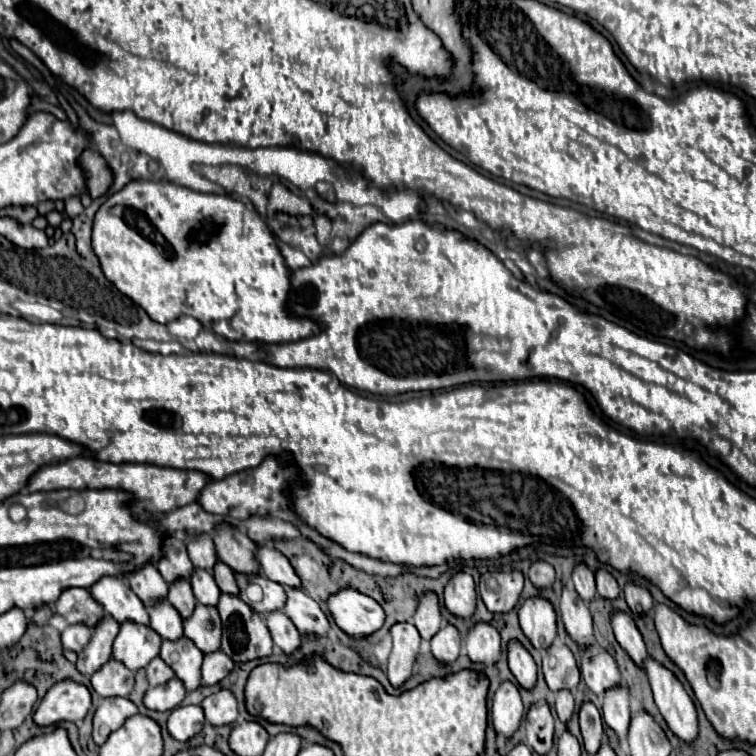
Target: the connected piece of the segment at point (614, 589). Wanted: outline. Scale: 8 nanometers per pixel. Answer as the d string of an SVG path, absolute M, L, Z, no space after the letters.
M598 571L596 573L596 589L598 589L598 595L602 599L614 601L620 595L620 589L618 589L616 579L610 573L606 573L606 571Z

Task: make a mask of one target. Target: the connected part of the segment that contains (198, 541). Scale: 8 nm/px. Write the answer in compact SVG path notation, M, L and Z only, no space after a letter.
M208 535L190 537L186 547L188 547L188 555L190 555L190 561L194 563L194 567L212 571L214 563L218 563L218 555L214 551L214 543L212 543L212 539Z

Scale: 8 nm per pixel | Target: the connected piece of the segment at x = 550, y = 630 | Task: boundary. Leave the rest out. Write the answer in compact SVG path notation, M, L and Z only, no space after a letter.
M526 599L522 603L520 627L536 649L546 649L556 639L556 613L546 599Z

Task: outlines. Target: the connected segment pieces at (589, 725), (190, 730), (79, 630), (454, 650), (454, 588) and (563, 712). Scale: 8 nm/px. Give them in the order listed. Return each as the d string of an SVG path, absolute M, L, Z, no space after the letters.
M584 703L580 709L580 731L586 751L596 755L598 747L602 745L602 717L592 703Z
M188 705L188 707L178 707L170 713L168 717L168 733L172 735L172 739L176 741L188 741L194 735L198 735L202 731L204 725L204 713L202 707L198 705Z
M80 623L78 625L70 625L70 627L66 627L62 631L62 645L68 651L80 653L86 647L86 643L90 641L90 635L92 635L92 631L86 625L80 625Z
M444 625L432 639L432 653L436 657L436 661L450 665L452 661L458 659L460 649L462 649L462 641L458 635L458 629L454 625Z
M468 573L454 575L444 589L444 605L452 615L468 619L476 611L476 585Z
M558 691L556 693L556 713L562 723L568 723L574 715L574 697L570 691Z

